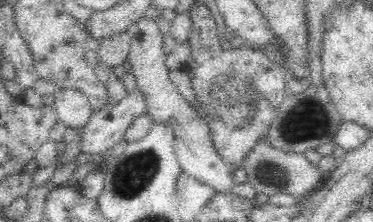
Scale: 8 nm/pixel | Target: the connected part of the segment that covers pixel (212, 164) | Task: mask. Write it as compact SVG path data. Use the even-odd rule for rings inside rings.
M143 17L129 24L126 32L130 36L128 59L132 67L131 72L136 79L136 86L145 94L147 112L152 118L155 121L171 122L173 134L175 134L173 146L175 146L176 158L180 168L203 185L208 185L214 189L216 193L231 192L235 186L231 168L217 154L217 150L213 146L209 124L202 120L197 112L189 106L169 78L169 70L165 68L164 64L166 53L163 49L163 35L161 35L158 22Z

